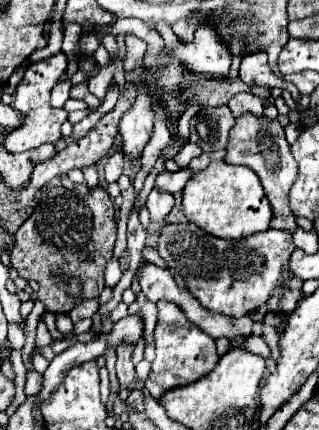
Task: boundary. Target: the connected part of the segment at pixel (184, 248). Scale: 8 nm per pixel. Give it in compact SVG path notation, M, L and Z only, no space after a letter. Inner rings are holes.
M164 225L158 237L158 253L186 283L188 291L206 307L220 315L242 317L248 311L268 301L272 291L280 285L282 289L300 289L302 279L294 277L280 283L282 267L288 267L290 253L294 251L292 235L288 231L268 229L250 235L240 241L218 239L192 225Z

